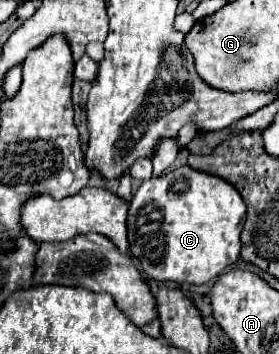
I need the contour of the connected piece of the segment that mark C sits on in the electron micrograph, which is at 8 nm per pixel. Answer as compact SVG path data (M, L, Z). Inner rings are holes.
M179 166L171 172L145 180L135 192L127 216L131 256L139 262L139 268L153 280L177 282L177 284L209 282L239 258L241 250L239 234L245 214L247 214L245 202L233 184L213 174L195 170L191 166Z

